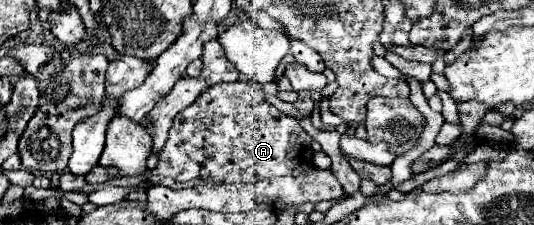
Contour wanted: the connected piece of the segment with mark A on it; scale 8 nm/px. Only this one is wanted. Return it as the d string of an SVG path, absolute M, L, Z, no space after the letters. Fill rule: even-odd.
M237 80L233 84L215 84L203 92L195 104L179 112L169 130L169 138L159 154L157 174L169 176L177 182L191 182L203 176L213 182L259 182L273 176L299 176L313 166L311 158L301 158L311 146L311 136L299 126L299 122L271 104L265 102L265 94L259 84Z

